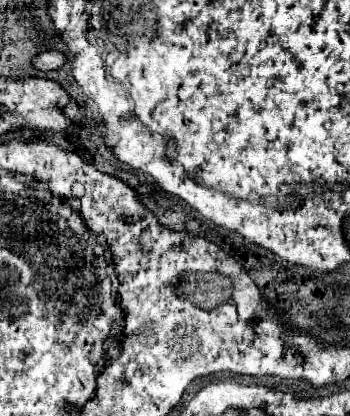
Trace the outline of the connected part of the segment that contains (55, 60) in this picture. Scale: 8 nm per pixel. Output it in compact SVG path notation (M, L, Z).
M46 51L32 59L32 65L38 71L54 71L54 69L60 69L64 63L66 63L66 55L60 51Z

